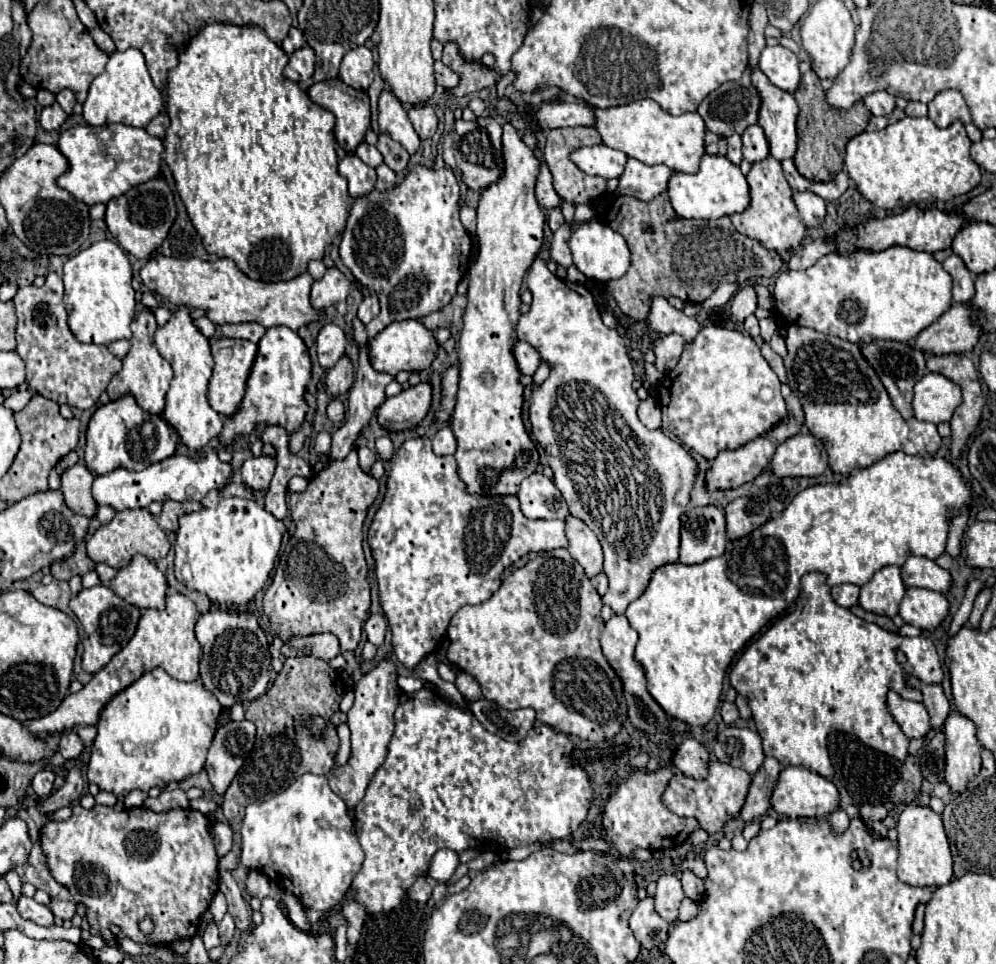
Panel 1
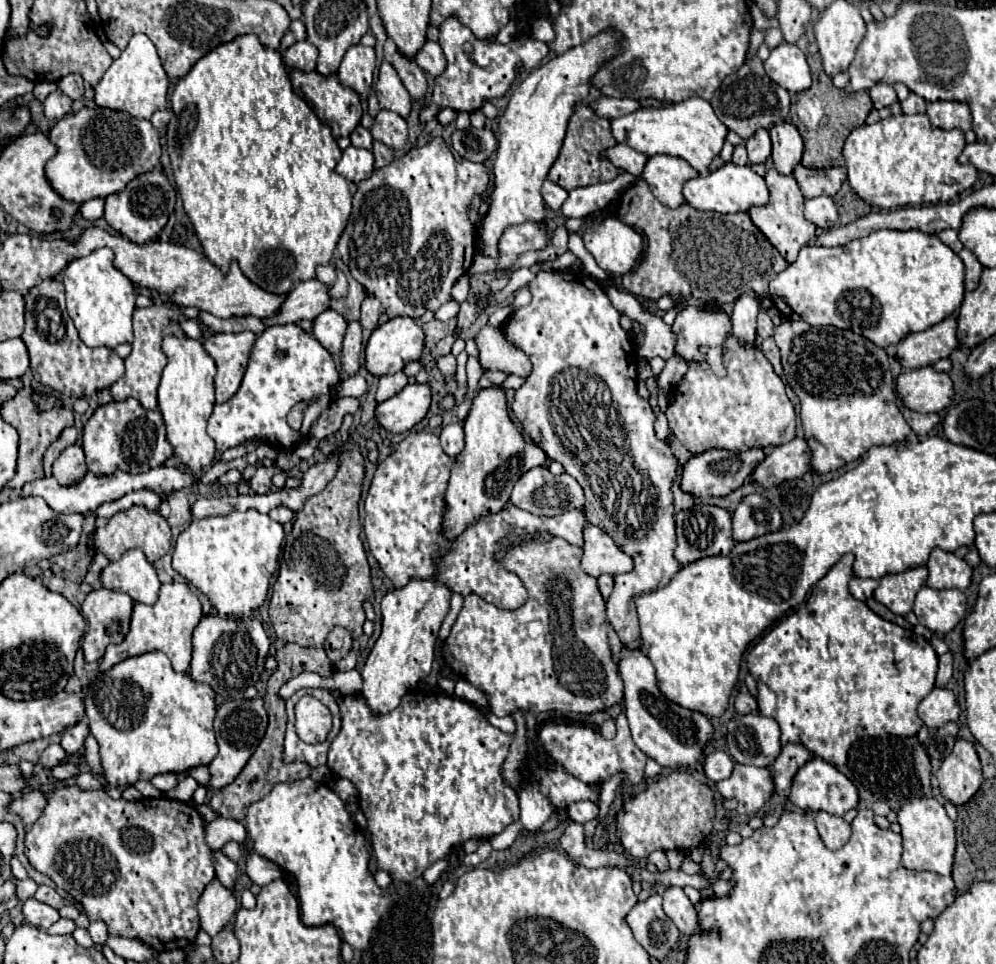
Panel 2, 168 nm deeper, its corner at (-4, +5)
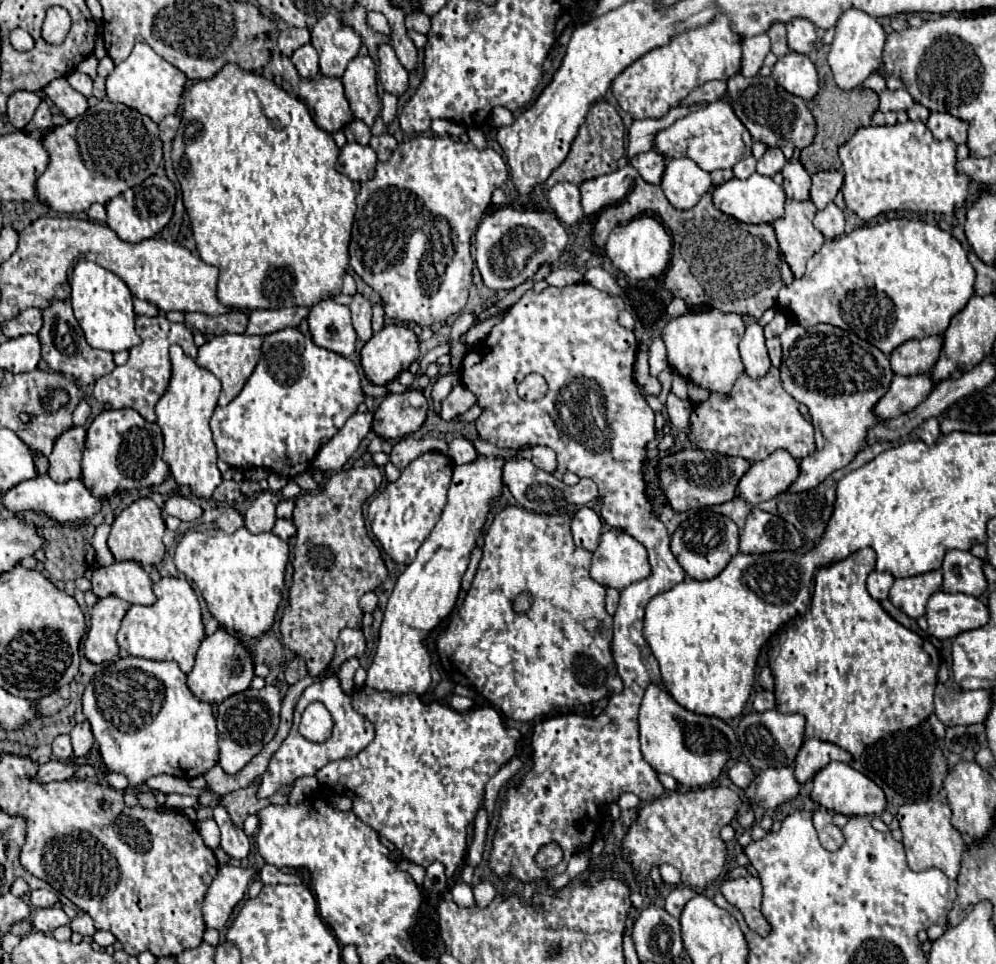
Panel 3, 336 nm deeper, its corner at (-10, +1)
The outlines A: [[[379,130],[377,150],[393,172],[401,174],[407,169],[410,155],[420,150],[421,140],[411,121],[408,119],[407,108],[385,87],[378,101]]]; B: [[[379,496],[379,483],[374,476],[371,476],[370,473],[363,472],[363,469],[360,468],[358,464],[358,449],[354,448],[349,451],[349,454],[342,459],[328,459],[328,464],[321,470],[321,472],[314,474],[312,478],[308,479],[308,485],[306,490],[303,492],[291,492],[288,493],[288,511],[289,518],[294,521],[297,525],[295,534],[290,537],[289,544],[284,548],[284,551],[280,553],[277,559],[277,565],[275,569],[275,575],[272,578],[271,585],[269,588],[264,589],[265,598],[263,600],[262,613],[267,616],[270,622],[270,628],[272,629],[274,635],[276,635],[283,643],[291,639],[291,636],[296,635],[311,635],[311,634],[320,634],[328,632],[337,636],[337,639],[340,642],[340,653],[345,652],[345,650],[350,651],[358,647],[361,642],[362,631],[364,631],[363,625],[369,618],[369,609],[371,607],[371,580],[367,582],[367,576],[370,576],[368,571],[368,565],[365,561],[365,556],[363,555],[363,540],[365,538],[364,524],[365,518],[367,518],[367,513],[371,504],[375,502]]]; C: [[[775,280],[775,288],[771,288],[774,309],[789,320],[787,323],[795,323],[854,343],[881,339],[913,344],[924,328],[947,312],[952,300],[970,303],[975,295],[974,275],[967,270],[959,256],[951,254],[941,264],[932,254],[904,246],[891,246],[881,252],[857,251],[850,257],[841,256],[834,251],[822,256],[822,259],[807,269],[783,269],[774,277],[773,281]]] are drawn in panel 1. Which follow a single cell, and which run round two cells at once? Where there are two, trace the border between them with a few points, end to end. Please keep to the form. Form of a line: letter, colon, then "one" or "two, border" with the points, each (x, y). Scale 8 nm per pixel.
A: two, border (381, 133), (383, 132), (396, 141), (409, 155)
B: one
C: two, border (941, 264), (940, 266), (951, 278), (952, 299)

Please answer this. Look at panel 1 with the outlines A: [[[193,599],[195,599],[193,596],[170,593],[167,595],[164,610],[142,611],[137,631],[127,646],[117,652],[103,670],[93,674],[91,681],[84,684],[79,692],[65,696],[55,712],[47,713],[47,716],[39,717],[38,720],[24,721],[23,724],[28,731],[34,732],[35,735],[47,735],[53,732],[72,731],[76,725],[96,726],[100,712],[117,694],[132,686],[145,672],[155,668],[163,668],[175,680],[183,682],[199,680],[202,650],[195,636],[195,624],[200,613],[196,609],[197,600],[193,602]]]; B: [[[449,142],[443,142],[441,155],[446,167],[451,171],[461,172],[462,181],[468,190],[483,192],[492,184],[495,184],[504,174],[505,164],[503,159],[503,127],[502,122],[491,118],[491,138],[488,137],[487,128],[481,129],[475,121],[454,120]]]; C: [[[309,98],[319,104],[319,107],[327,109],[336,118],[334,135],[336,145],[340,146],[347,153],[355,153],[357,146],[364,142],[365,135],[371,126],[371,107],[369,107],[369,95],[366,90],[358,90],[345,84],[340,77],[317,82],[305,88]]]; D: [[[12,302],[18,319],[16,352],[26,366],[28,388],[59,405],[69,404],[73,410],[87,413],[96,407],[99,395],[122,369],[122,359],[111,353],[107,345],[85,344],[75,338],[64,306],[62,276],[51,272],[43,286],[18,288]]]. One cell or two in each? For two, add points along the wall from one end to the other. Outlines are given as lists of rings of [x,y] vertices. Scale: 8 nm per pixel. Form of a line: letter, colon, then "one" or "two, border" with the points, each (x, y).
A: one
B: one
C: one
D: one

